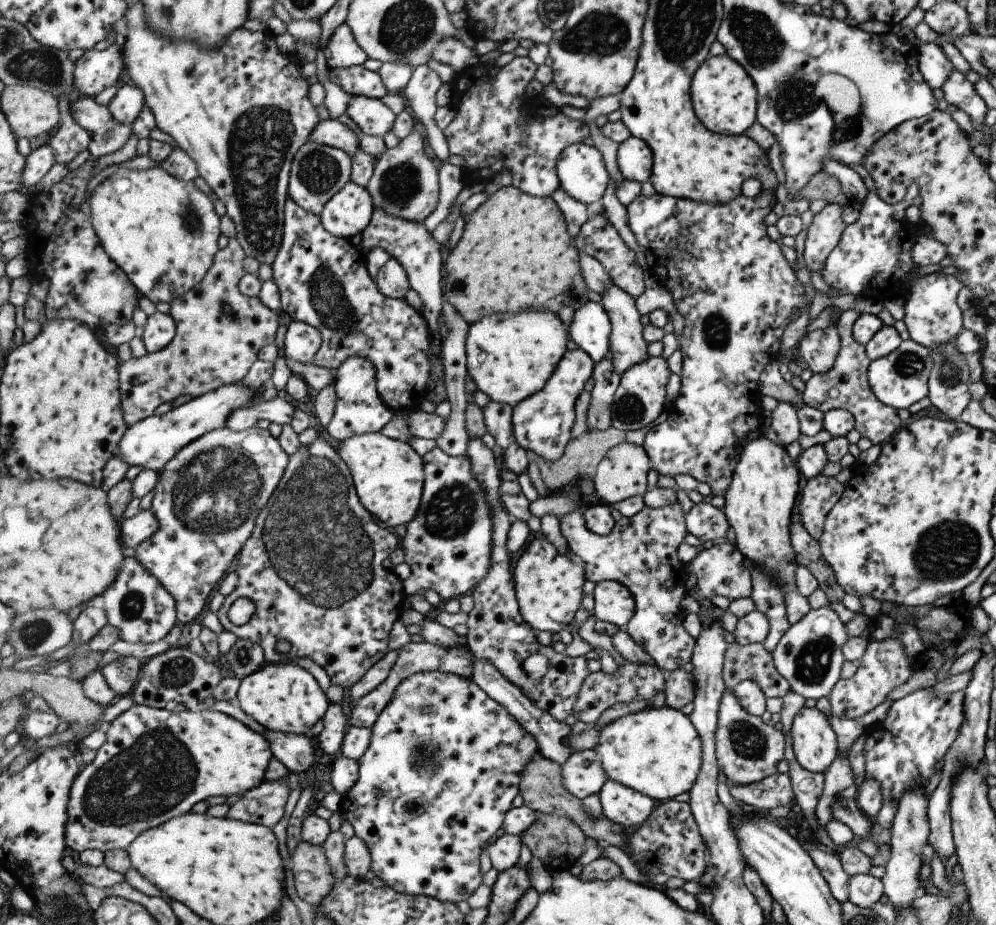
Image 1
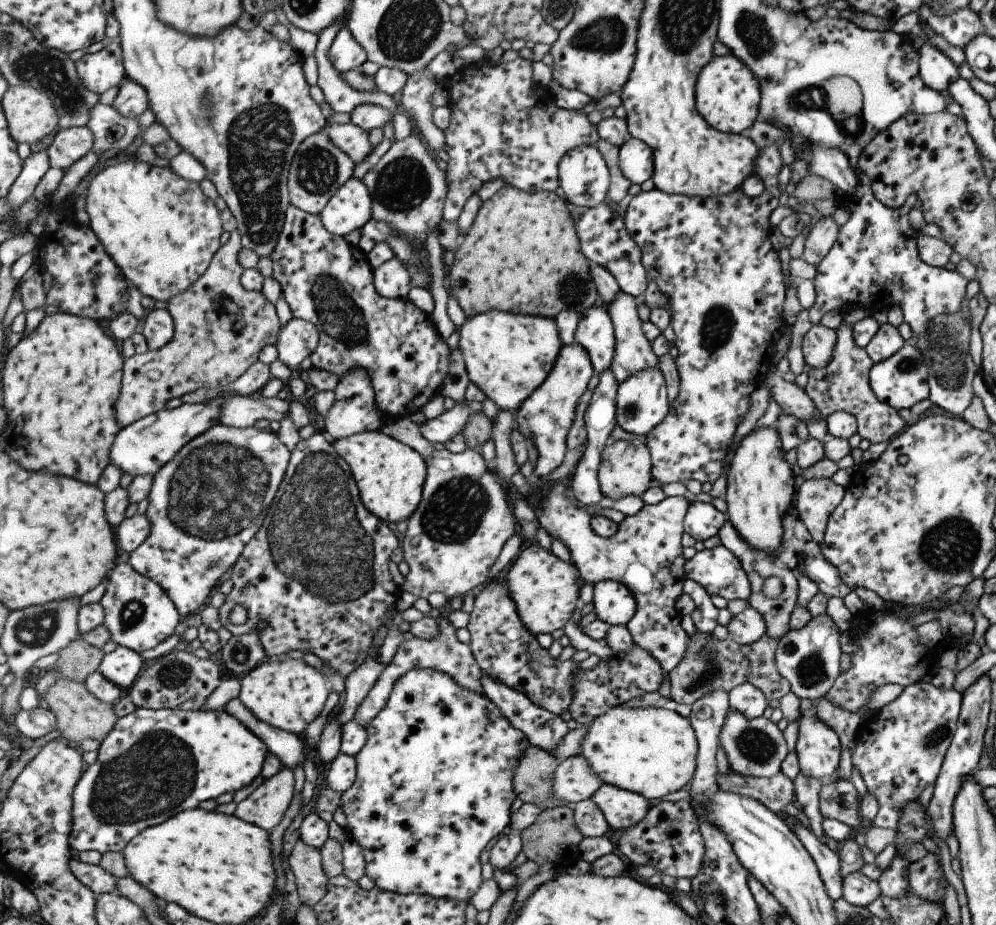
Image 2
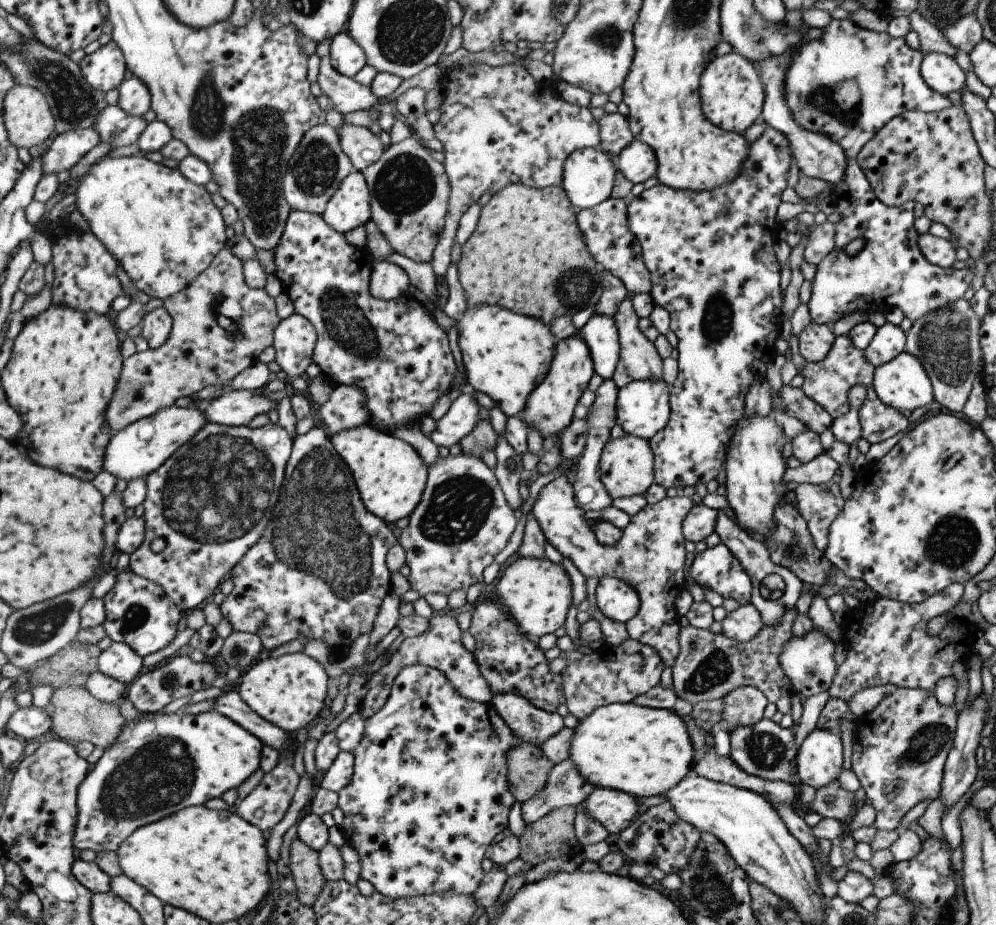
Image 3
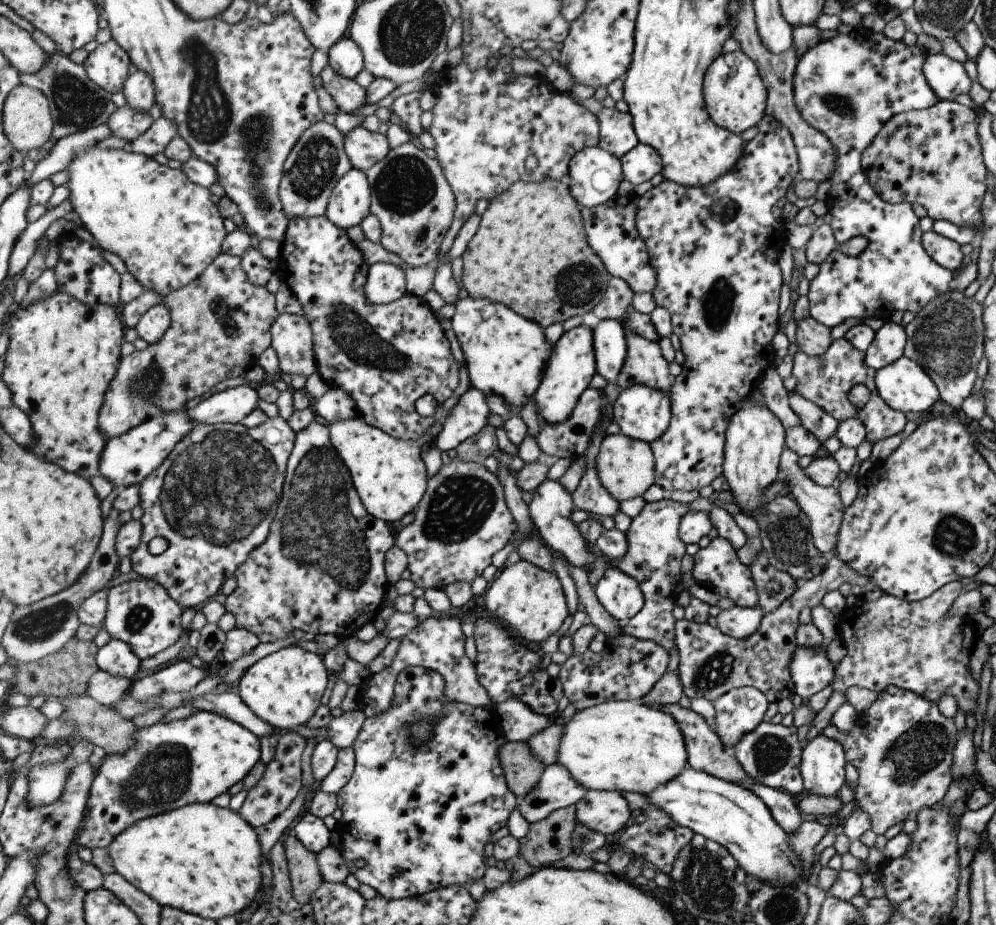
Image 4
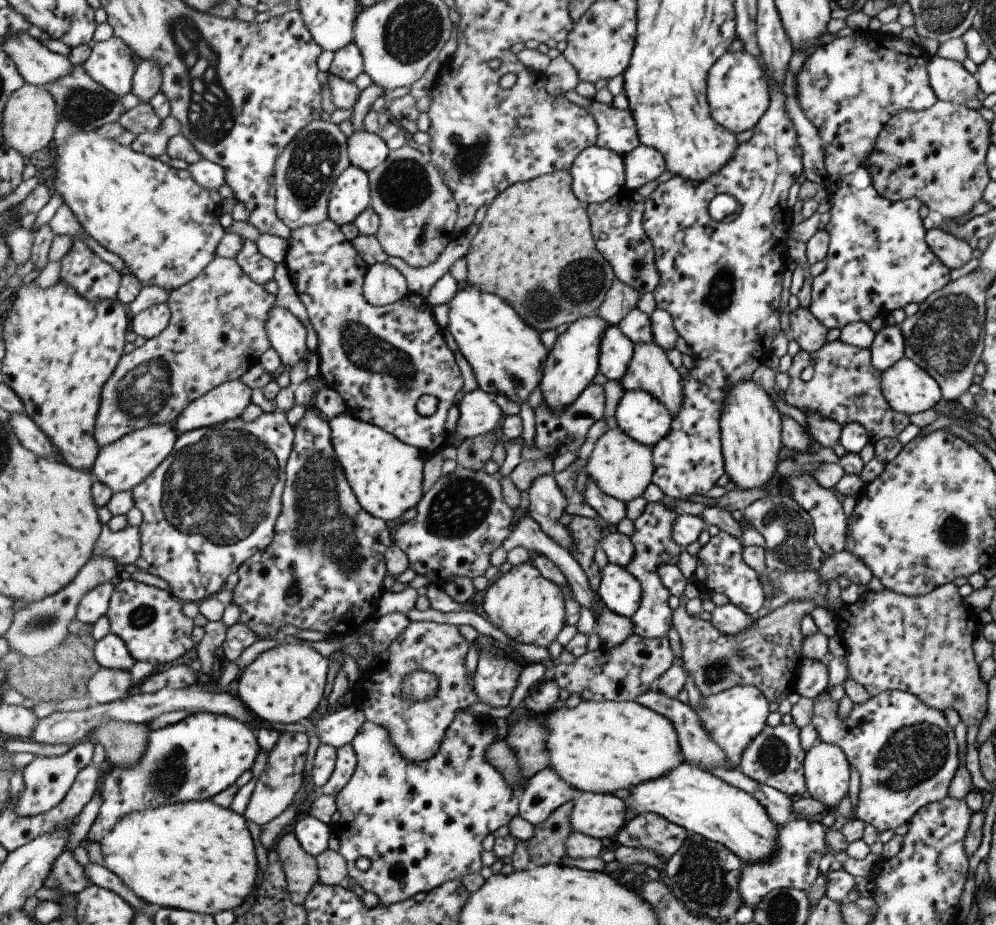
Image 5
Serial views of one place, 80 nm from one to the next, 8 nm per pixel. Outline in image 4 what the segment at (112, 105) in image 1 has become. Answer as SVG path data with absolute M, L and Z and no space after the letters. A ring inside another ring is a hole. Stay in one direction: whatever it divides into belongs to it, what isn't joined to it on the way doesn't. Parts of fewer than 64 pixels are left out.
M133 69L122 90L127 106L147 112L156 103L155 87L153 79L146 72Z

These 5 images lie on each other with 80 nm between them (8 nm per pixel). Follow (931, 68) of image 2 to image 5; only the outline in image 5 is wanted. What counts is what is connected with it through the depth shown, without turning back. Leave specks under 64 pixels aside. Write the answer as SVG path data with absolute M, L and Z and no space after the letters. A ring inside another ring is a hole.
M928 53L926 61L928 83L939 101L949 101L975 109L980 102L975 98L978 88L975 75L967 73L960 62Z

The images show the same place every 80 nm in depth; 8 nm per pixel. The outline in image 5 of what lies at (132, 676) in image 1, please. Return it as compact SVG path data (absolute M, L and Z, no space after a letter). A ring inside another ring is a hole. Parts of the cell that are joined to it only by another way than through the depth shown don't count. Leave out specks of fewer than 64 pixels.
M109 633L96 643L95 656L102 667L129 671L136 665L125 641L115 633Z

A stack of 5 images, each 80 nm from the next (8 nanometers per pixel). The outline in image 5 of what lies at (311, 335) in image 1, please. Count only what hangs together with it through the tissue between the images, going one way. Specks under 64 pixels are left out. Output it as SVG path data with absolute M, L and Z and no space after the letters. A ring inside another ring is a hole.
M276 306L268 320L267 332L271 337L271 348L281 355L283 366L292 367L307 361L311 378L320 375L320 356L317 350L307 348L309 332L295 314Z

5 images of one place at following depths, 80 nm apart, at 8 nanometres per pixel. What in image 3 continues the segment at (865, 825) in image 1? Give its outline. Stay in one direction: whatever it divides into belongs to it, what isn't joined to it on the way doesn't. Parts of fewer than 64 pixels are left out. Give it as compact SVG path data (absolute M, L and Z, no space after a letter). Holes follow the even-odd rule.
M835 780L833 784L816 790L808 811L822 818L831 818L845 823L849 820L851 810L854 808L853 794L854 792L843 790Z

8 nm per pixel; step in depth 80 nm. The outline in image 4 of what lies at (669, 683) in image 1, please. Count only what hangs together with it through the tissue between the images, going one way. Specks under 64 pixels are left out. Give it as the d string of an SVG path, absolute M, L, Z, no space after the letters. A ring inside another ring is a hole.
M828 556L822 571L798 583L789 599L774 611L762 615L757 630L747 638L734 639L707 623L695 624L684 618L676 621L674 638L678 646L678 664L675 672L682 686L682 694L687 698L705 698L712 703L728 690L753 687L765 696L768 703L789 698L794 690L788 662L797 647L795 631L799 626L799 611L817 606L825 594L837 590L841 584L863 586L867 582L867 577L851 570L838 558Z

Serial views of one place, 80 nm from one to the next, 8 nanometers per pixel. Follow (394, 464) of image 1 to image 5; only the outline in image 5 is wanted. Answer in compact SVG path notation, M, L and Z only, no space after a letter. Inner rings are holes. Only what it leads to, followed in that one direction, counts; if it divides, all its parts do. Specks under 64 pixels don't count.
M349 413L329 421L337 459L344 466L358 501L369 514L393 522L407 510L417 508L426 492L424 469L429 462L420 448L403 442L383 427Z

